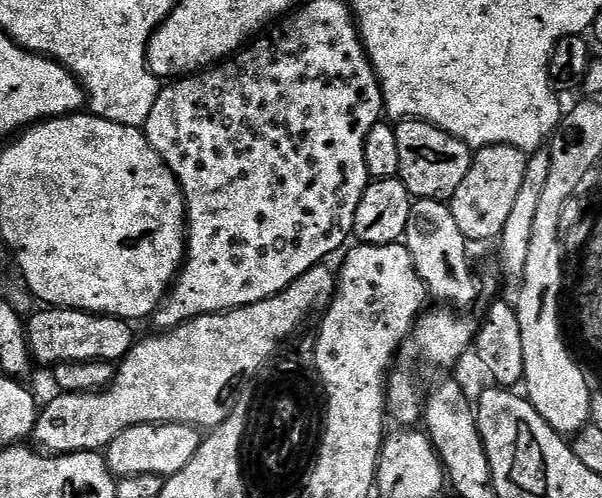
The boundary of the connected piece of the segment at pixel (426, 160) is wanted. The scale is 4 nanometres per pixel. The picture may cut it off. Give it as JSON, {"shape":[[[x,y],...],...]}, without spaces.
{"shape":[[[404,119],[395,126],[398,135],[398,179],[413,199],[447,202],[458,191],[474,156],[473,146],[428,121]]]}

